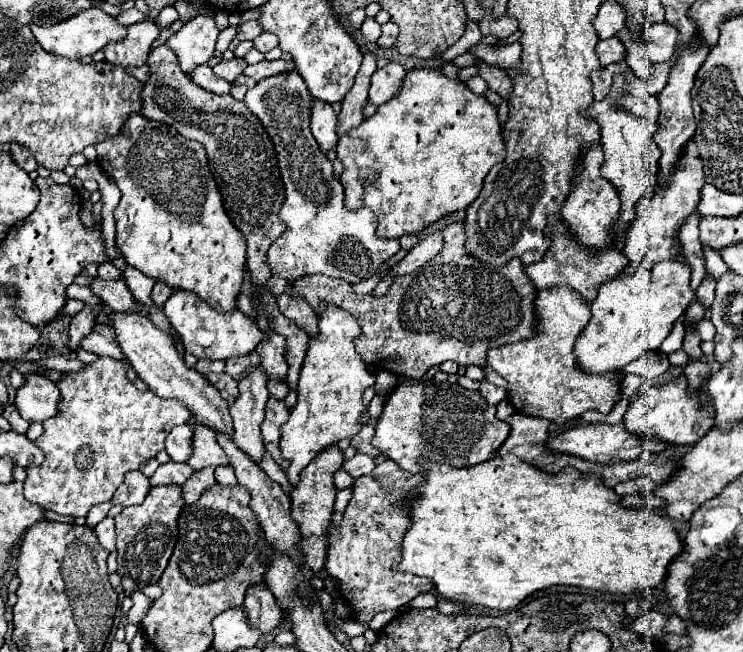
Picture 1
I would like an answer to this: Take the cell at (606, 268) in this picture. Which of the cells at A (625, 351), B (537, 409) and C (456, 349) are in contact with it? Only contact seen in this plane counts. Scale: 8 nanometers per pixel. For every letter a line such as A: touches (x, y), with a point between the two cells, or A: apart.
A: touches (600, 285)
B: touches (570, 287)
C: touches (530, 278)

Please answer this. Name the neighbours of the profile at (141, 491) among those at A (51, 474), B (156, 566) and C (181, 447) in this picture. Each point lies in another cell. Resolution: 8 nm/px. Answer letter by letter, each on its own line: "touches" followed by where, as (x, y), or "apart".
A: touches (122, 482)
B: touches (141, 501)
C: apart

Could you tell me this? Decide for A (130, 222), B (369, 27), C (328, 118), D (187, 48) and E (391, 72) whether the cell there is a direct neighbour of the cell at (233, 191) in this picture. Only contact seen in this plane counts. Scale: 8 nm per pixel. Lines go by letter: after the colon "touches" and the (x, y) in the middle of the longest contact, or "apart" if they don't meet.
A: touches (212, 175)
B: apart
C: apart
D: touches (176, 59)
E: apart

